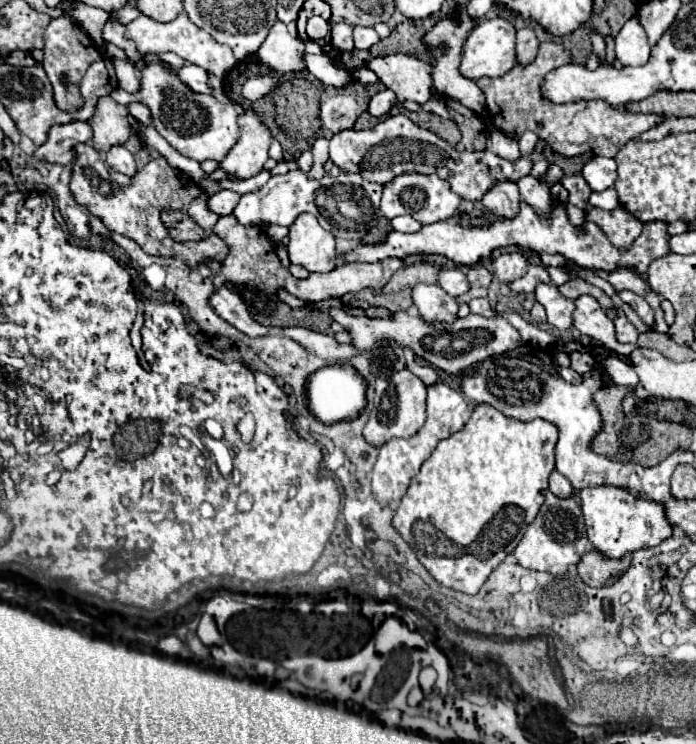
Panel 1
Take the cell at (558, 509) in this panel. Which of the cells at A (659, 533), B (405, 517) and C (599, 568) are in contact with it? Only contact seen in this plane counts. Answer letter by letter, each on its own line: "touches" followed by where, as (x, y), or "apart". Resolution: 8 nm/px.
A: touches (585, 526)
B: touches (531, 522)
C: touches (582, 555)

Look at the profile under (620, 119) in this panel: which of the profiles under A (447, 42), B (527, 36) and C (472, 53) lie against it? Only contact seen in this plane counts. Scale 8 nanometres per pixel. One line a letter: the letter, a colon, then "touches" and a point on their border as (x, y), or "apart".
A: touches (484, 96)
B: touches (532, 61)
C: touches (496, 76)

